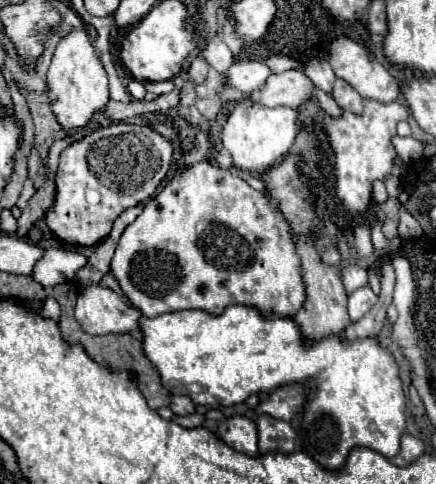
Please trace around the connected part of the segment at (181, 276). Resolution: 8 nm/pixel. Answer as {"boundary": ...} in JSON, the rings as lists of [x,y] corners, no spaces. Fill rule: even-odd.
{"boundary":[[[200,161],[180,169],[172,179],[168,179],[162,185],[156,197],[148,199],[142,215],[138,215],[136,221],[132,221],[124,229],[118,241],[116,253],[112,257],[110,271],[116,275],[126,299],[136,309],[140,309],[144,317],[158,317],[164,313],[184,311],[184,309],[202,309],[202,311],[208,311],[210,315],[220,315],[228,305],[252,305],[256,309],[262,309],[262,313],[278,313],[280,317],[292,317],[292,303],[294,303],[294,315],[296,315],[298,309],[302,307],[302,301],[306,299],[306,293],[302,293],[302,275],[298,273],[298,257],[294,253],[294,241],[290,241],[290,233],[286,233],[286,229],[288,225],[282,221],[282,217],[278,217],[278,211],[274,209],[274,205],[270,205],[270,199],[262,191],[252,189],[244,179],[240,179],[232,171],[222,171],[220,167],[208,161]]]}

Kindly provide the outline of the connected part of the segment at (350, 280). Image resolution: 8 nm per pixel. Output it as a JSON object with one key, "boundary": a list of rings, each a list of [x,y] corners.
{"boundary":[[[354,261],[342,265],[342,281],[346,285],[346,293],[352,293],[354,289],[362,287],[368,283],[368,271],[360,265],[356,265]]]}

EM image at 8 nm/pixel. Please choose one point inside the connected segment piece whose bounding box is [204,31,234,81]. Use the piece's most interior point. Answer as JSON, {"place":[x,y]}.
{"place":[217,54]}

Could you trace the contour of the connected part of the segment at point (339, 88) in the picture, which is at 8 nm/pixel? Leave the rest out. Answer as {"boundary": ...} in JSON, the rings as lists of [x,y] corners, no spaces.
{"boundary":[[[336,79],[332,97],[334,97],[334,101],[336,101],[342,109],[352,111],[352,113],[356,113],[356,115],[362,115],[362,111],[364,111],[364,99],[362,99],[360,93],[358,93],[350,83],[346,83],[344,79]]]}

